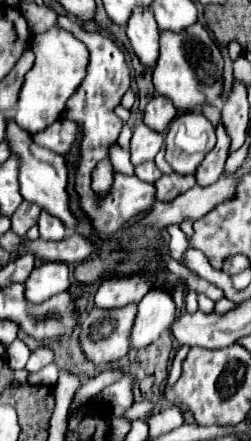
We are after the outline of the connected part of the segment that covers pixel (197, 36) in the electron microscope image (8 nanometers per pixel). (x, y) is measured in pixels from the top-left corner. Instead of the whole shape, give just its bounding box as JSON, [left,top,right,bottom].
[154,22,222,110]

